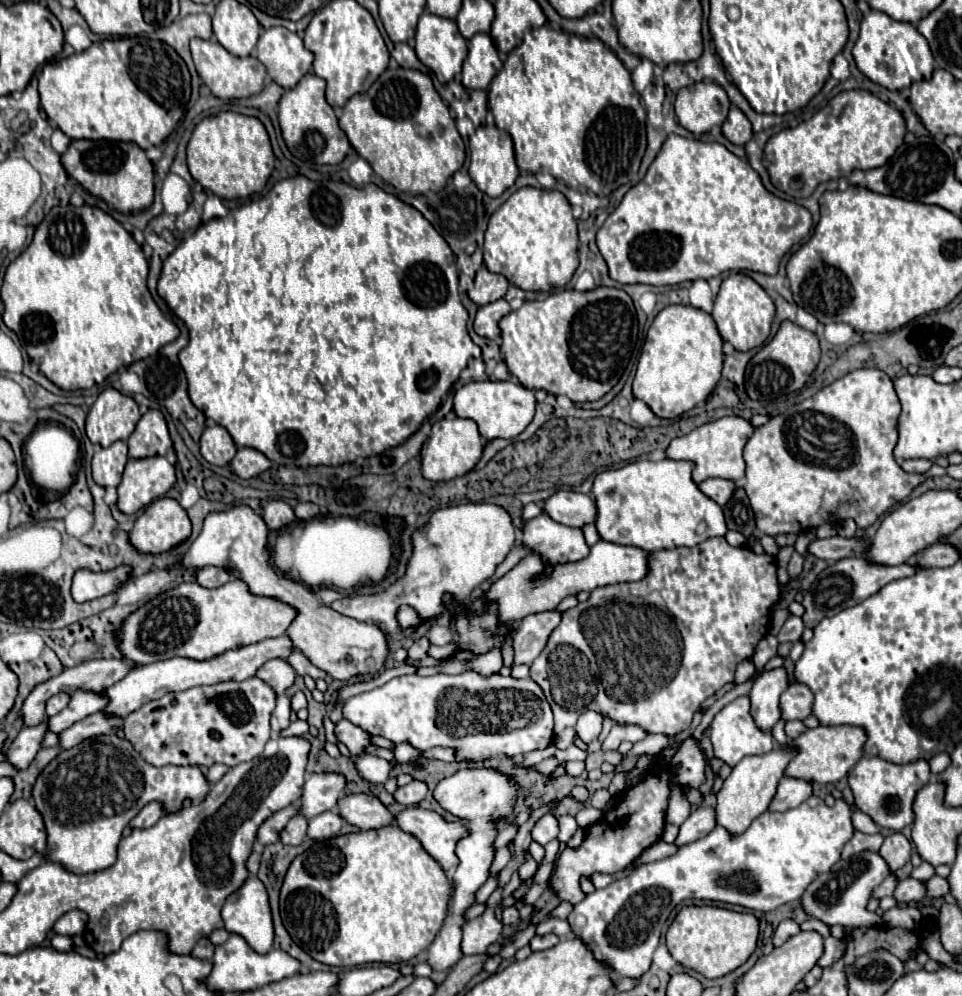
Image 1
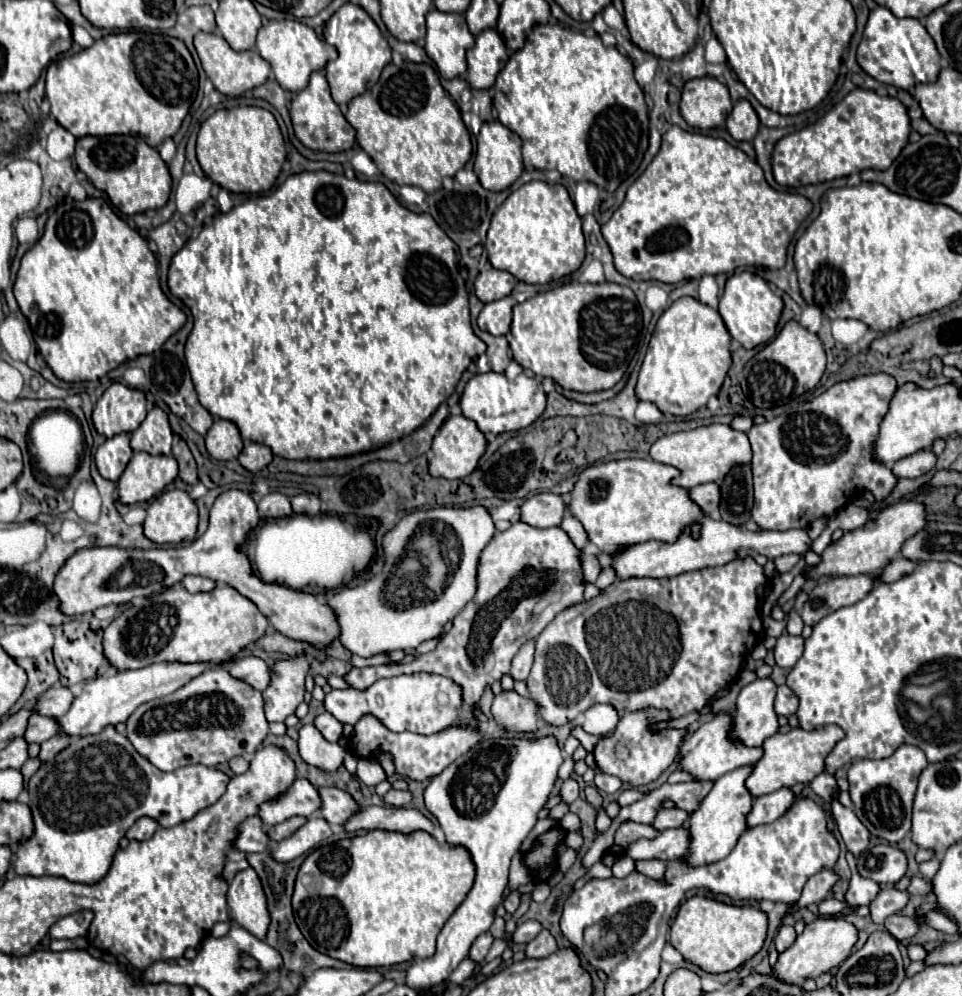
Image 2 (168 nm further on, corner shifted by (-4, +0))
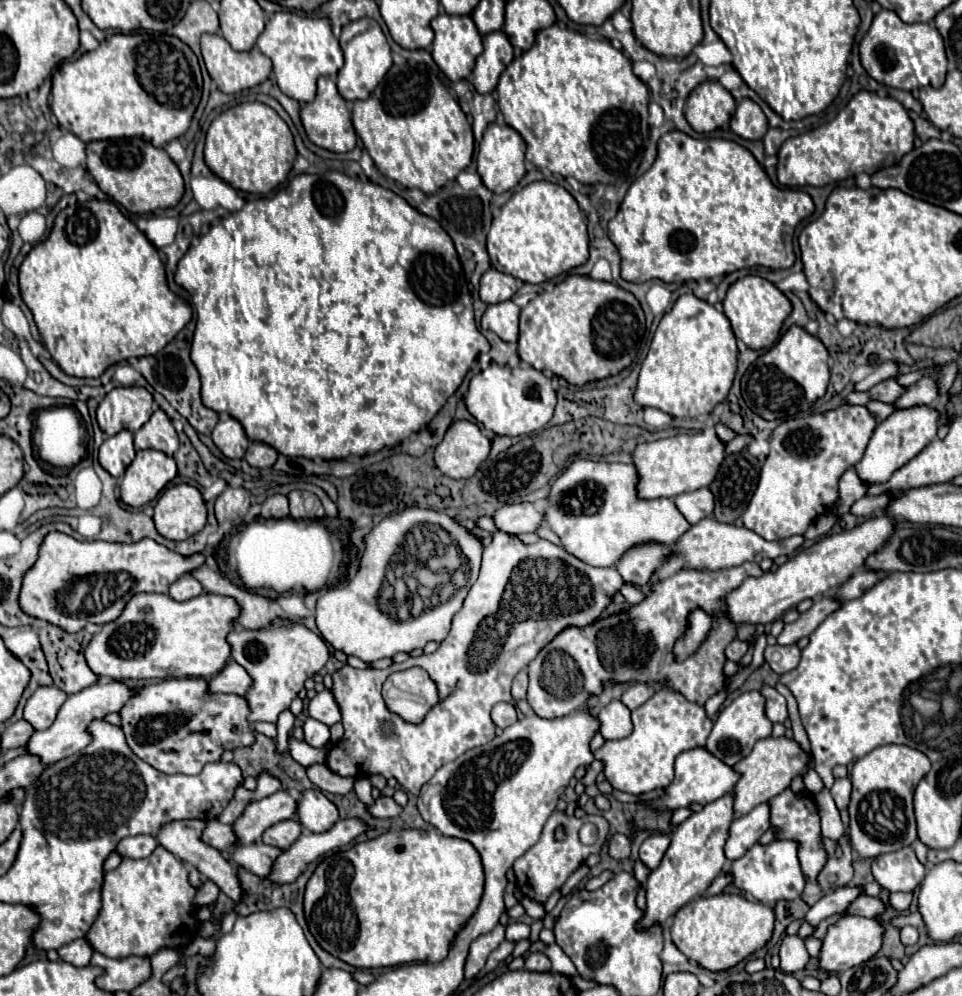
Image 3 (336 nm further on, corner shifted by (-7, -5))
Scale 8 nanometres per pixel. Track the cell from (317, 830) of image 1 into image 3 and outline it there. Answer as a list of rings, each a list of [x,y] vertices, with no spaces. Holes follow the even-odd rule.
[[[253,842],[253,844],[235,848],[231,854],[231,860],[235,860],[237,866],[245,866],[253,874],[267,876],[267,872],[271,872],[271,864],[275,864],[275,856],[279,856],[279,852],[283,852],[283,850],[263,844],[263,842]]]

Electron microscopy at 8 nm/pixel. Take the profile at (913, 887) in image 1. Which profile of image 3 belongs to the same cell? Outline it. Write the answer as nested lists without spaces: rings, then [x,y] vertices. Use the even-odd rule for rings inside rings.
[[[859,896],[847,910],[847,914],[855,916],[871,916],[877,918],[887,910],[887,906],[877,896]]]

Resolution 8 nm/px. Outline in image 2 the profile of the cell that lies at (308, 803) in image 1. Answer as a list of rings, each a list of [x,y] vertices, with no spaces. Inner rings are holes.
[[[296,779],[284,793],[276,799],[264,801],[258,807],[258,817],[264,827],[272,827],[290,819],[294,815],[310,817],[314,811],[320,809],[320,797],[316,795],[316,787],[306,779]]]

